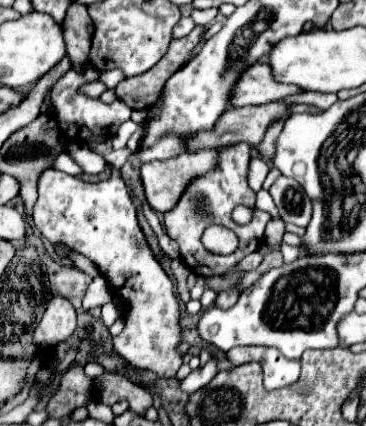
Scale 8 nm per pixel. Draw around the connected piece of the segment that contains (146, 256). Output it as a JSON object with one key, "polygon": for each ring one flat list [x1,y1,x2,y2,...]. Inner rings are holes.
{"polygon":[[93,136,93,138,89,138,87,146,107,160,107,164,113,170,111,176,103,182,87,184,75,176,67,176,65,172,59,172,53,168,45,170,39,176,39,184,37,184,39,198,33,208,33,222,35,222,37,230,43,234,43,238,47,238,53,246,65,246,69,252,79,252,79,254,87,256,97,266,97,270,105,276,113,298,117,298,125,306,125,316,123,316,125,328,119,336,113,338,115,352,121,354,135,368,151,370,159,378,173,378,177,374,179,366,183,364,183,354,177,350,177,346,181,344,181,324,179,324,181,308,179,308,179,300,177,300,171,278,165,274,163,266,159,264,159,260,155,258,153,250,149,248,149,244,145,240,145,234,137,222,137,208,119,174,121,166,127,162,131,152,127,148,113,150,111,136]]}

